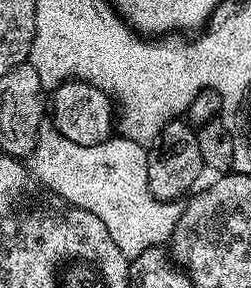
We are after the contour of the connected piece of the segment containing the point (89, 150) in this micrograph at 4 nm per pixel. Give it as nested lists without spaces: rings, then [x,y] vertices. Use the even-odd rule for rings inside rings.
[[[44,128],[31,153],[29,170],[35,181],[56,198],[93,212],[109,228],[113,244],[130,260],[149,248],[170,243],[184,207],[178,201],[160,202],[153,196],[149,188],[148,147],[129,137],[118,137],[108,136],[101,144],[86,146],[67,140],[59,130]]]

